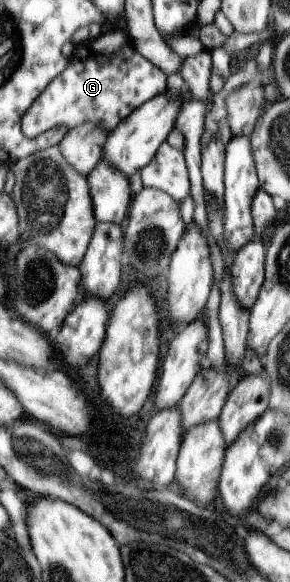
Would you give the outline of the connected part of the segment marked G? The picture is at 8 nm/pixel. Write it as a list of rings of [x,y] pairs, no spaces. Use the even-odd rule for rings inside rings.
[[[111,27],[95,39],[83,40],[74,47],[66,68],[23,113],[19,127],[28,138],[37,137],[57,125],[65,125],[70,130],[83,122],[93,122],[110,132],[142,103],[165,91],[166,75],[139,55],[123,29]]]

